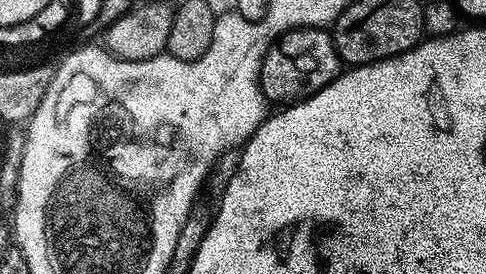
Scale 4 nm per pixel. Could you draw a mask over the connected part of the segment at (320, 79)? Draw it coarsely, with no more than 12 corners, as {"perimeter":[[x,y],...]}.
{"perimeter":[[327,28],[291,29],[266,51],[265,101],[287,107],[341,72]]}

